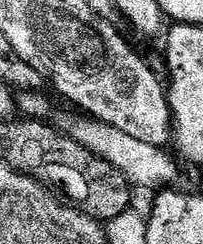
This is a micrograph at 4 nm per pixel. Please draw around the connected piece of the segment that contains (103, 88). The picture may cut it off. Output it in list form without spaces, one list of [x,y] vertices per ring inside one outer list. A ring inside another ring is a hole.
[[[108,21],[100,26],[100,34],[104,41],[102,47],[96,47],[96,67],[56,67],[56,73],[50,73],[45,82],[54,86],[64,98],[79,107],[79,112],[93,117],[97,122],[107,123],[122,131],[128,137],[136,137],[136,141],[147,143],[152,149],[162,149],[172,139],[172,116],[170,100],[163,80],[162,83],[151,67],[120,37],[117,29]]]

